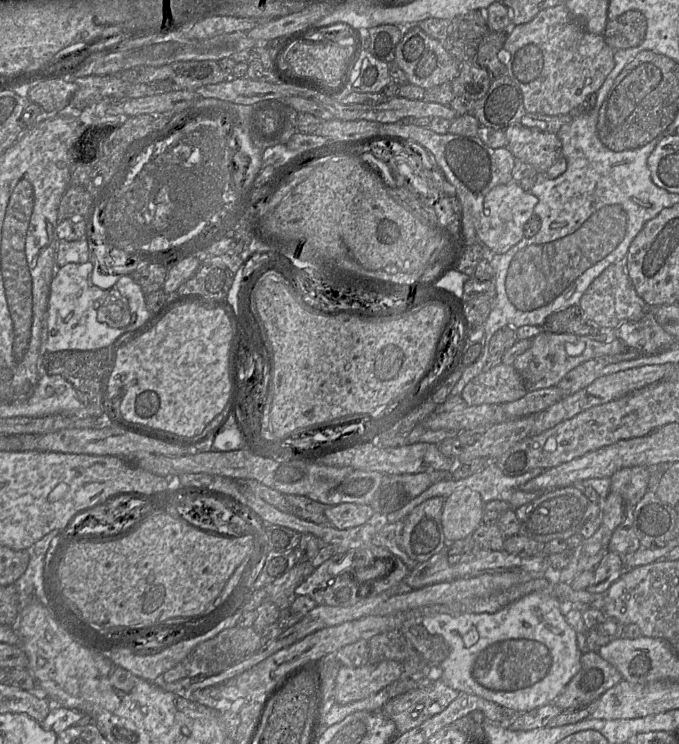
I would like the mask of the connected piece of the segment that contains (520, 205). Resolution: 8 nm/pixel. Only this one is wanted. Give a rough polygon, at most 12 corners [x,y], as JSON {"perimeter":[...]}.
{"perimeter":[[515,181],[487,193],[476,234],[487,255],[524,238],[536,196]]}

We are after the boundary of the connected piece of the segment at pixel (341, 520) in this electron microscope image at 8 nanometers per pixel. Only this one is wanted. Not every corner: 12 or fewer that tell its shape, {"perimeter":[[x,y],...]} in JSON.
{"perimeter":[[366,504],[326,506],[329,524],[344,530],[367,523],[374,510]]}

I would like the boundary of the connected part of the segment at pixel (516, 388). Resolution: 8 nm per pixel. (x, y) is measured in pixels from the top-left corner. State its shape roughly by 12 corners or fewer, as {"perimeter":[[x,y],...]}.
{"perimeter":[[498,364],[464,387],[468,406],[527,393],[512,365]]}

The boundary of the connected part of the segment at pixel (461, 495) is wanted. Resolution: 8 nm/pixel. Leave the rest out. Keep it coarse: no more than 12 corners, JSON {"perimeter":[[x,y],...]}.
{"perimeter":[[458,489],[445,498],[447,544],[470,538],[481,524],[480,494]]}

